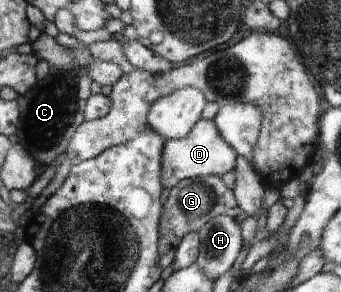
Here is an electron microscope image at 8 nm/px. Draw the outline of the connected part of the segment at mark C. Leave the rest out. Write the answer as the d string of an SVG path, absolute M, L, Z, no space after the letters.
M43 31L31 44L33 54L38 60L47 61L49 69L44 79L38 80L27 93L17 97L19 122L16 135L27 155L46 167L67 150L73 133L84 121L85 107L94 83L89 77L87 65L93 61L93 57L89 47L65 47Z

